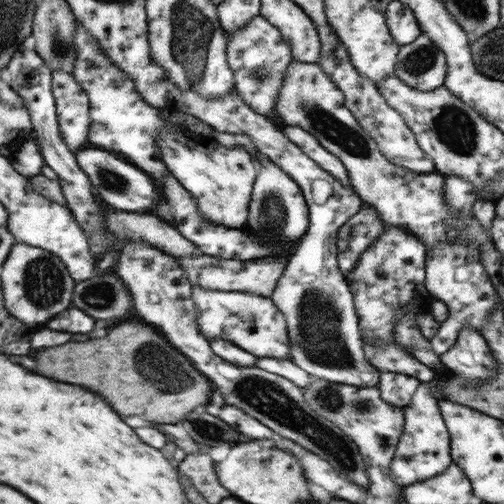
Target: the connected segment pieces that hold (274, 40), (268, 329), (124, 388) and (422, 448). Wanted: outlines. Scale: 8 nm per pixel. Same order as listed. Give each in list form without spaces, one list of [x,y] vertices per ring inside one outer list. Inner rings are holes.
[[[261,14],[249,20],[247,26],[241,30],[226,34],[226,60],[230,65],[234,77],[234,90],[237,95],[249,105],[256,113],[262,113],[281,130],[283,124],[275,115],[275,100],[278,89],[282,87],[283,76],[287,71],[287,64],[294,62],[291,56],[291,46],[283,39],[282,33],[270,21],[266,21]]]
[[[190,285],[191,300],[194,301],[199,332],[206,340],[225,340],[238,345],[247,352],[261,358],[289,359],[291,346],[286,330],[285,317],[270,297],[246,292],[205,289],[201,285]]]
[[[135,322],[121,324],[117,328],[111,328],[105,338],[85,340],[81,344],[67,342],[63,346],[39,352],[33,372],[39,372],[41,376],[51,376],[59,382],[79,384],[91,392],[97,392],[99,396],[103,396],[103,400],[107,400],[107,404],[111,402],[111,408],[115,408],[119,416],[145,414],[151,410],[153,418],[149,418],[149,422],[175,424],[181,422],[187,412],[203,408],[207,392],[215,386],[210,381],[207,382],[208,378],[203,378],[189,364],[189,360],[159,334],[161,333],[153,326],[143,326]],[[159,410],[163,412],[163,416],[155,418]]]
[[[419,382],[409,406],[403,407],[402,411],[403,428],[389,464],[389,472],[391,477],[395,476],[395,483],[405,490],[409,484],[441,473],[452,460],[449,449],[450,438],[441,418],[437,399],[429,394],[427,382]]]

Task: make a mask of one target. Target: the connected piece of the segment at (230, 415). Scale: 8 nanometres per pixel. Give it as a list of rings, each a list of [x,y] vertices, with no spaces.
[[[225,404],[221,406],[217,417],[239,434],[253,440],[267,440],[267,438],[271,439],[274,435],[274,432],[263,426],[261,422],[231,405]]]

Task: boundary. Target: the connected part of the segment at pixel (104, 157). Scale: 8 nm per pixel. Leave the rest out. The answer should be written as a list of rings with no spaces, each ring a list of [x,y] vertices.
[[[100,147],[81,148],[74,153],[78,168],[87,176],[95,196],[108,208],[117,211],[150,214],[158,200],[153,180],[129,160]]]

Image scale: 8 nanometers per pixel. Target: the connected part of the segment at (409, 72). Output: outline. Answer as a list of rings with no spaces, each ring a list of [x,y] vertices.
[[[421,34],[413,43],[400,46],[393,74],[409,87],[419,91],[441,87],[446,73],[446,56],[427,35]]]

